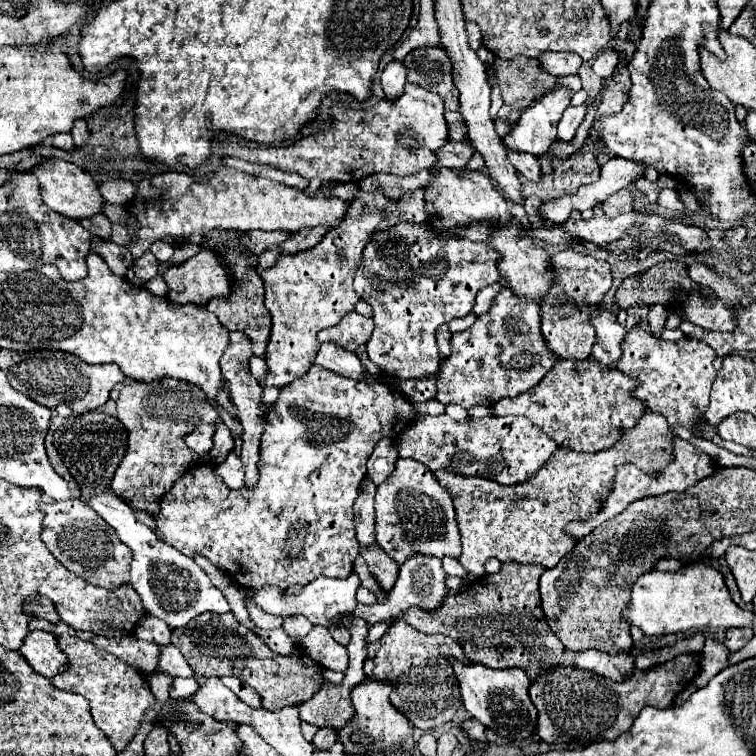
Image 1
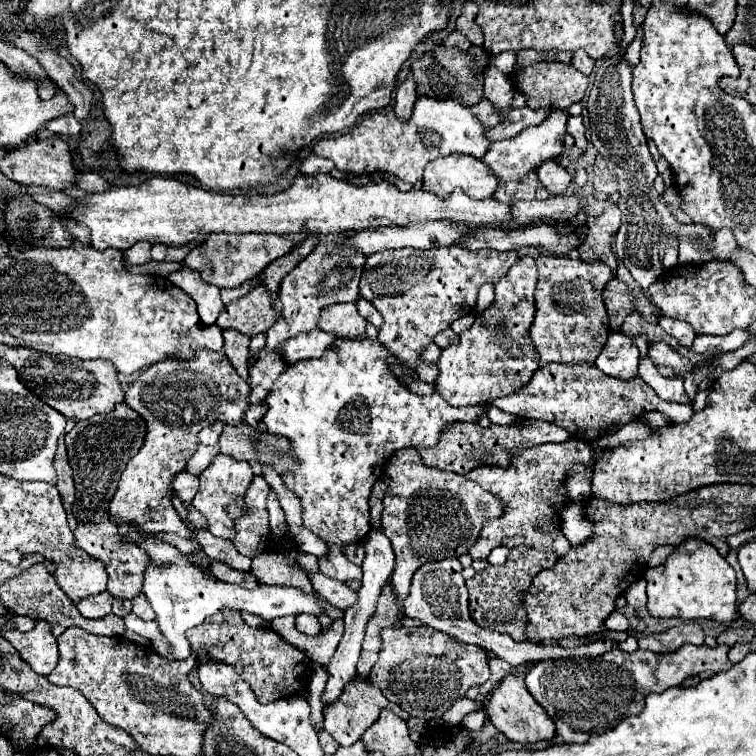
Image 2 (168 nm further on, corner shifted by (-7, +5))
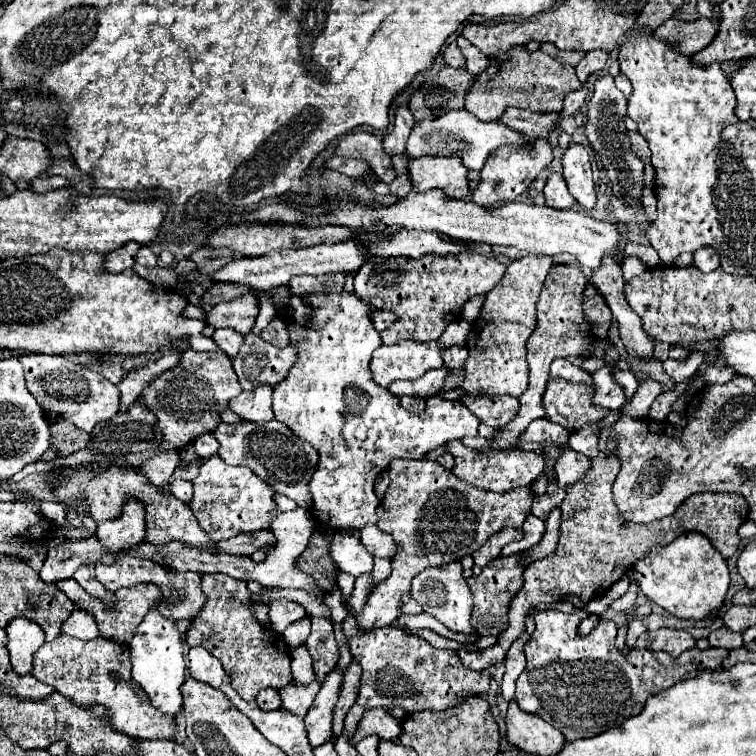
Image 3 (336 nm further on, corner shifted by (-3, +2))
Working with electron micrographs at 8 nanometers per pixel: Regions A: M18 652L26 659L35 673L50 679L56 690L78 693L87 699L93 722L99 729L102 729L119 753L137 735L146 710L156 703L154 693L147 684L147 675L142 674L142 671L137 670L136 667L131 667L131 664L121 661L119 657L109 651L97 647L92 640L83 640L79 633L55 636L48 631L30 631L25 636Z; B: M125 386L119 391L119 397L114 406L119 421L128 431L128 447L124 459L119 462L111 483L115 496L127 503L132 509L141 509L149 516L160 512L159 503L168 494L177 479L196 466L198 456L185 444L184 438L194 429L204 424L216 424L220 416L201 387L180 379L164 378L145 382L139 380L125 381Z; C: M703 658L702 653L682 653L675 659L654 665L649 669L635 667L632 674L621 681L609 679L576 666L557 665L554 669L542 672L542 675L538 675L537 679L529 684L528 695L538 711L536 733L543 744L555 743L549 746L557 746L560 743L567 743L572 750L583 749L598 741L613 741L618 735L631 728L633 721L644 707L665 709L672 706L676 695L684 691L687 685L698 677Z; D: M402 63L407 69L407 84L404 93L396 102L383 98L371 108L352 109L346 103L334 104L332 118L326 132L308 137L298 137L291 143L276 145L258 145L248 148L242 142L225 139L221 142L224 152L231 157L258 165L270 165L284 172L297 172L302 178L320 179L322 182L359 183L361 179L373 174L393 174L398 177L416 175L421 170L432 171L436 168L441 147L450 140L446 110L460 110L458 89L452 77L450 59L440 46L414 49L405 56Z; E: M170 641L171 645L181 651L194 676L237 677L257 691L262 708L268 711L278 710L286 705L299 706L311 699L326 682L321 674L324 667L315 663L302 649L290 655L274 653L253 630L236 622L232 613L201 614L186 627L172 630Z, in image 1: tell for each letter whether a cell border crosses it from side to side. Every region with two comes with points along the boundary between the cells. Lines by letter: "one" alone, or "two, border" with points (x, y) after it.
A: two, border (56, 636), (56, 643), (65, 655), (67, 664), (51, 680)
B: one
C: one
D: two, border (407, 82), (413, 82), (436, 92), (447, 108)
E: one

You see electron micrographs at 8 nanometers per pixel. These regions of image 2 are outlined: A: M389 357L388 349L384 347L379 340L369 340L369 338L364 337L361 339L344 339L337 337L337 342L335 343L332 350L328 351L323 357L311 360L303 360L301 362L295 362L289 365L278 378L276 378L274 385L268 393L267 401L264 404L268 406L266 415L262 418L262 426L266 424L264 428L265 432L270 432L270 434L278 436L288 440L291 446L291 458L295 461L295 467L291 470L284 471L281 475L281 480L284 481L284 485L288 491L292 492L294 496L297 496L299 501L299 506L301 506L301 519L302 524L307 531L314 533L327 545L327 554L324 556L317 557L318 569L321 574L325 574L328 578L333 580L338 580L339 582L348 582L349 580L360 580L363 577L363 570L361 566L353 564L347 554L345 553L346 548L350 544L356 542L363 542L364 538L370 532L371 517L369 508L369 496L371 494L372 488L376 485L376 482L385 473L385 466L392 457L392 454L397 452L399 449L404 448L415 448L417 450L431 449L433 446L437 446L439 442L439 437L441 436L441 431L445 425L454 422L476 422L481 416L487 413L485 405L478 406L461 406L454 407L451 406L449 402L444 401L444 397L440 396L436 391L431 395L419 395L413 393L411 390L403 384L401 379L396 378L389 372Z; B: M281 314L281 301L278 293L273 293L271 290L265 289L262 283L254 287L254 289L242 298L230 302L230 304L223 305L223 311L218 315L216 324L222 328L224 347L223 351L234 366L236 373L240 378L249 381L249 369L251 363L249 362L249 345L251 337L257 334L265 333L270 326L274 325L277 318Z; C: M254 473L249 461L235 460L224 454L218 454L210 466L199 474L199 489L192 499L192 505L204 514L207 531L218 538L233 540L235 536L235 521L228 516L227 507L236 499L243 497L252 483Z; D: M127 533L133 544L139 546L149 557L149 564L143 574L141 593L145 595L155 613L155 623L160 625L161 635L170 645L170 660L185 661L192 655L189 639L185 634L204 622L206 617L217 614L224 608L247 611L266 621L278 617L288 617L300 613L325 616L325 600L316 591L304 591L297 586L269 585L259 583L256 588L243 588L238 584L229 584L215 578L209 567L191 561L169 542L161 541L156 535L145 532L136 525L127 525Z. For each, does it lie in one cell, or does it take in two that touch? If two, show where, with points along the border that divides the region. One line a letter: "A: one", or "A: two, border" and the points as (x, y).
A: one
B: two, border (222, 330), (227, 328), (237, 329), (251, 336)
C: one
D: one

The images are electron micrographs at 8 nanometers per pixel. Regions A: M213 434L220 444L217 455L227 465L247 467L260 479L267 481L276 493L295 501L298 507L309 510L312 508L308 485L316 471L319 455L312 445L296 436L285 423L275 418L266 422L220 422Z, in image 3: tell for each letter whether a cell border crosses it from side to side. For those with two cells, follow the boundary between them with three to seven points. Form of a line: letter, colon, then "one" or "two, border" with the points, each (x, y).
A: one

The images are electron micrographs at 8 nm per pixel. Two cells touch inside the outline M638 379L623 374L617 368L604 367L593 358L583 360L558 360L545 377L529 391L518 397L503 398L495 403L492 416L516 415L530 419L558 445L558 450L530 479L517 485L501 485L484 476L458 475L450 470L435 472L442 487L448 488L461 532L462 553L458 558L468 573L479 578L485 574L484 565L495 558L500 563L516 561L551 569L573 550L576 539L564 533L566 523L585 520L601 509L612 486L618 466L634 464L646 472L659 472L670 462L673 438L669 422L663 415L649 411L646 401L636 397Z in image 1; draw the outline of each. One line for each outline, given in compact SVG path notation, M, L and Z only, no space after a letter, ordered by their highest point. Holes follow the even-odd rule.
M593 358L558 360L545 377L518 397L503 398L495 403L492 416L516 415L530 419L558 447L576 453L595 453L615 445L625 430L647 410L646 401L636 397L638 379L617 368L604 367Z
M646 410L635 426L625 430L621 440L609 449L595 453L576 453L576 451L558 447L543 467L524 483L508 486L485 479L484 476L458 475L450 470L435 472L440 485L448 488L452 495L457 525L461 532L462 553L458 558L459 563L476 578L485 574L485 562L491 558L498 559L500 563L516 561L516 563L545 566L546 569L555 567L558 561L571 552L576 545L576 539L568 538L564 533L565 524L573 520L588 519L599 512L612 486L618 466L634 464L646 472L661 471L670 462L674 437L676 435L670 431L669 422L663 415Z

